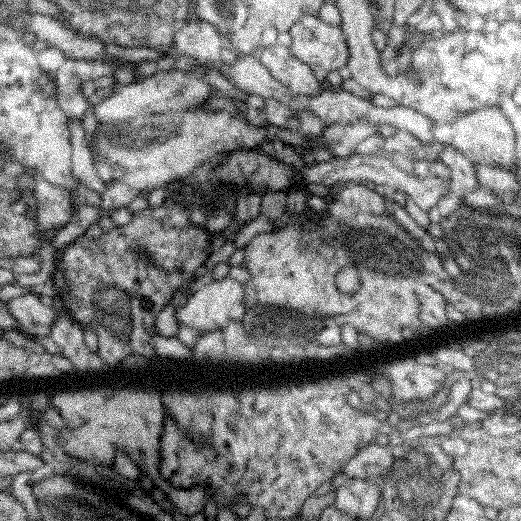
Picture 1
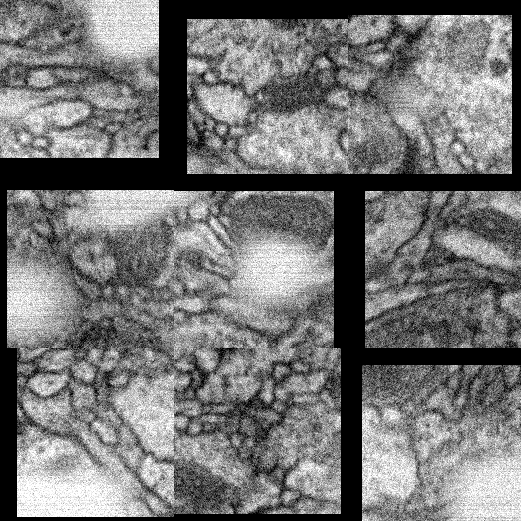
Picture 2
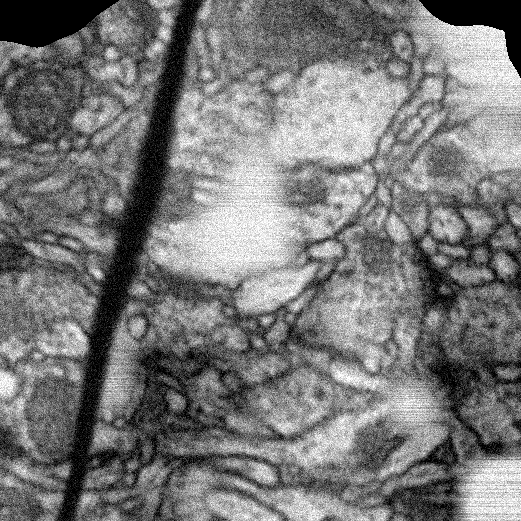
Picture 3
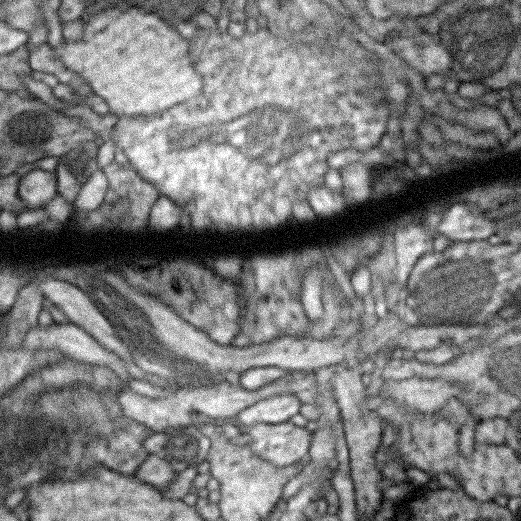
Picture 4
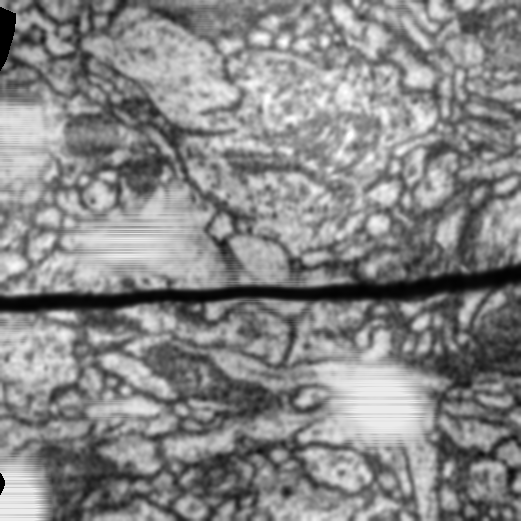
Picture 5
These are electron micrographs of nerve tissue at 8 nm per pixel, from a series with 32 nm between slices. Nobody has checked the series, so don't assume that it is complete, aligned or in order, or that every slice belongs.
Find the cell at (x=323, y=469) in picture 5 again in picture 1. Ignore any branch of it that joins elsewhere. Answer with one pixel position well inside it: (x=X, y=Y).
(x=322, y=47)

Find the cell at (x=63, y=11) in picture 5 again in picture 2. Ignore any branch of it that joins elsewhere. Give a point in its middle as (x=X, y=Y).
(x=56, y=360)

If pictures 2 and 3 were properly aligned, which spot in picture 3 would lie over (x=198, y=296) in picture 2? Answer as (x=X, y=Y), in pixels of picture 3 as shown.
(x=109, y=489)

